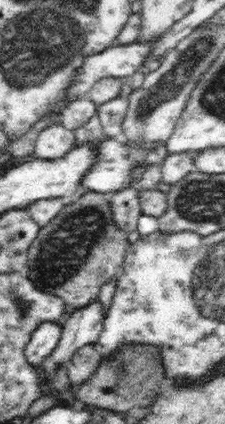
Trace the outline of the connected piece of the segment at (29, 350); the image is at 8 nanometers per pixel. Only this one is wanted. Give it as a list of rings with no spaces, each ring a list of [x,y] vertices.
[[[44,321],[32,332],[23,346],[23,355],[29,365],[38,366],[42,359],[51,353],[59,341],[60,323]]]

